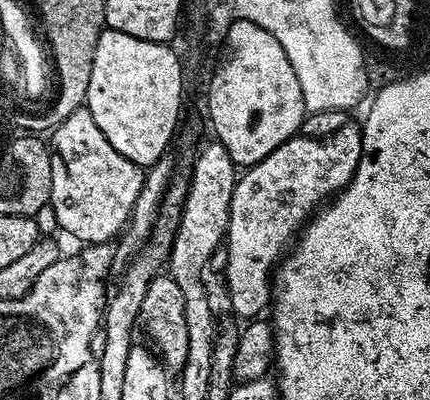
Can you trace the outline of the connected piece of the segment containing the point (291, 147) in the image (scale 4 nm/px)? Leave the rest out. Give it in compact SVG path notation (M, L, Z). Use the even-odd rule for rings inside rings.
M347 120L331 136L289 137L238 177L229 205L225 286L229 289L229 306L239 317L256 319L257 313L270 305L271 279L281 259L318 207L353 179L362 152L361 126Z

